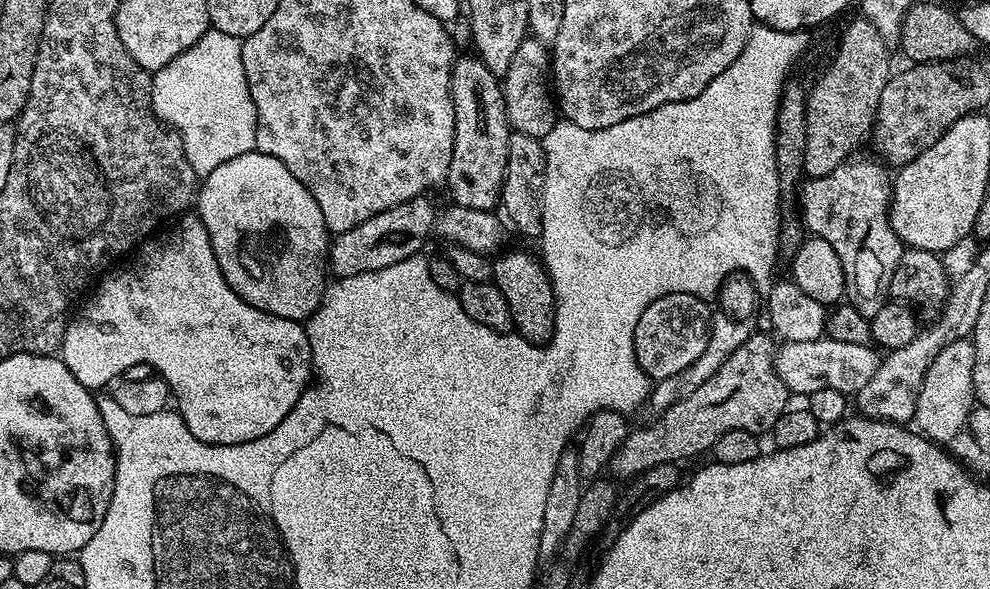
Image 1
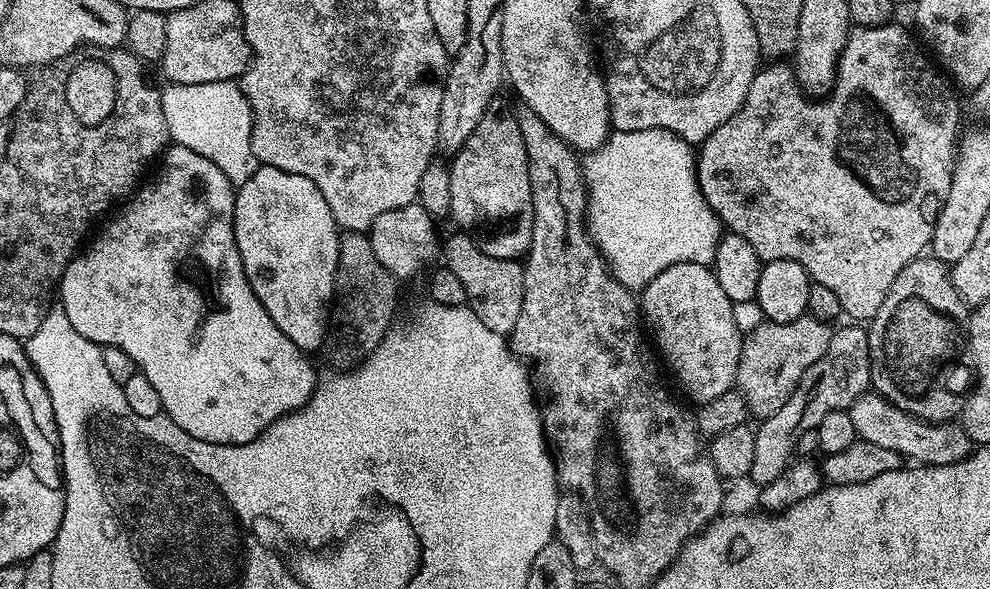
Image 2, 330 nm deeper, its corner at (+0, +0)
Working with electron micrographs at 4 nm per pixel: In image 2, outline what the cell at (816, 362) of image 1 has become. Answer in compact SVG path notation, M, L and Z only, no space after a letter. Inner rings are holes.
M869 390L853 402L851 409L852 421L854 422L854 430L859 439L866 442L874 442L874 446L886 446L886 450L894 450L901 458L910 459L920 466L931 466L933 464L957 464L960 460L967 460L973 451L974 445L968 439L968 435L964 433L963 427L957 426L955 423L940 423L919 420L916 416L906 414L902 410L898 410L898 406L894 406L886 398L876 395L875 391Z

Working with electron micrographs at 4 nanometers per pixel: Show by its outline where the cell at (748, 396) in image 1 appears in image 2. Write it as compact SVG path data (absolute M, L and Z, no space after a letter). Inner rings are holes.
M804 315L794 322L770 324L763 322L743 337L741 360L735 387L748 404L749 413L756 418L772 416L794 394L800 380L814 362L826 354L834 328L831 323Z

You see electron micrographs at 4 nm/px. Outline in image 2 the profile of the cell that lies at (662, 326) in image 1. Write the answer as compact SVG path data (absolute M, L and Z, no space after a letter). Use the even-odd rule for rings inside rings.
M689 260L686 263L671 264L661 274L656 275L641 291L640 308L645 321L649 321L652 326L656 338L654 342L663 363L666 366L668 364L694 403L701 405L708 404L733 389L744 336L734 321L734 303L726 296L715 273L709 267L707 269L696 262L698 261Z

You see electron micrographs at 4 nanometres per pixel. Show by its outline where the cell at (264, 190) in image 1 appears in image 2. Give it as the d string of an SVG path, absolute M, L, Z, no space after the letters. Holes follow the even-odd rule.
M257 167L249 180L235 189L234 238L246 278L262 306L274 318L278 330L294 342L306 354L324 344L324 335L330 328L330 305L336 291L336 271L338 270L338 250L340 249L341 229L336 227L336 219L322 198L322 190L302 178L302 174L286 174L286 170Z

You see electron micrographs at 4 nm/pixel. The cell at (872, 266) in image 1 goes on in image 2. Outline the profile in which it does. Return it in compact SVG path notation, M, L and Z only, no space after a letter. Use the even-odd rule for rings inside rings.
M889 22L886 24L879 24L878 26L856 26L848 34L848 41L842 54L840 55L840 65L836 68L836 84L832 87L831 93L823 98L813 98L800 87L799 81L796 80L795 71L791 67L788 68L787 63L784 62L768 62L757 71L756 77L750 82L750 90L744 99L744 105L726 123L718 126L718 130L714 130L706 139L703 144L699 145L698 155L696 157L696 180L700 184L702 194L706 198L706 202L714 210L716 216L719 218L721 225L728 232L738 234L742 238L746 238L746 242L750 242L750 246L754 246L754 250L760 256L761 261L767 262L769 260L789 260L790 262L798 262L802 267L808 271L808 275L812 277L815 283L827 286L830 290L834 290L835 296L838 297L840 303L840 311L845 317L849 316L849 321L852 322L870 322L878 314L882 302L886 302L886 294L890 294L890 286L894 286L894 278L898 278L898 274L902 274L902 270L906 267L911 260L916 259L921 255L932 243L932 231L936 229L936 219L940 217L942 206L946 202L946 198L950 194L950 186L952 185L952 174L956 166L956 157L958 155L958 137L960 132L960 100L956 97L958 94L957 89L946 79L945 73L930 59L929 53L919 48L916 45L916 40L903 28L902 25L896 24L897 22Z

